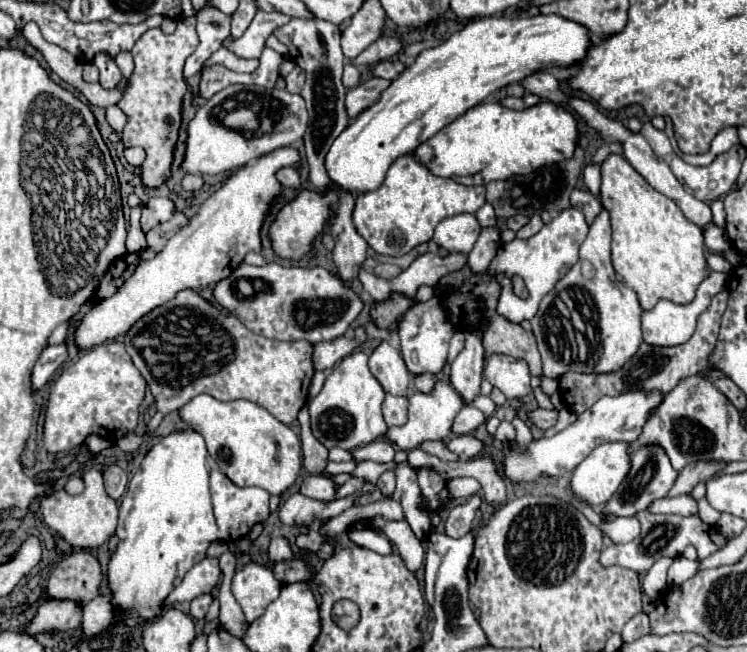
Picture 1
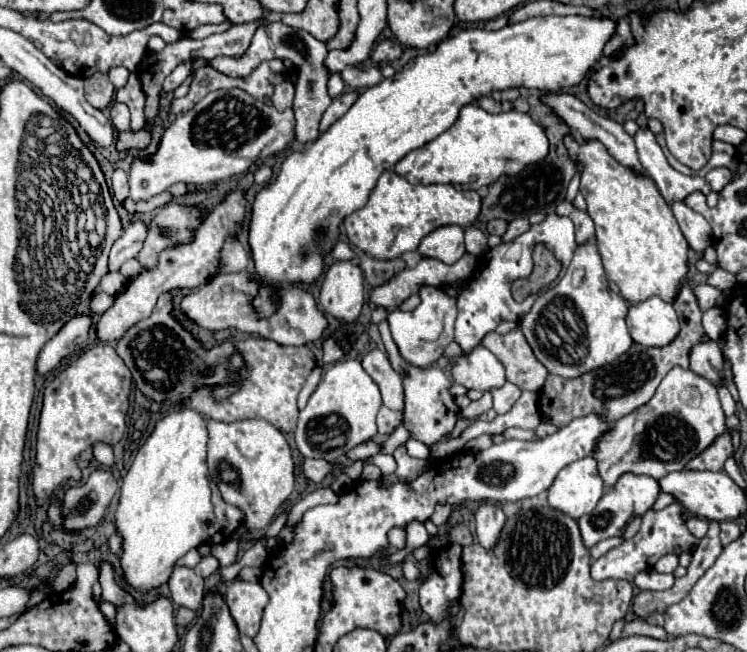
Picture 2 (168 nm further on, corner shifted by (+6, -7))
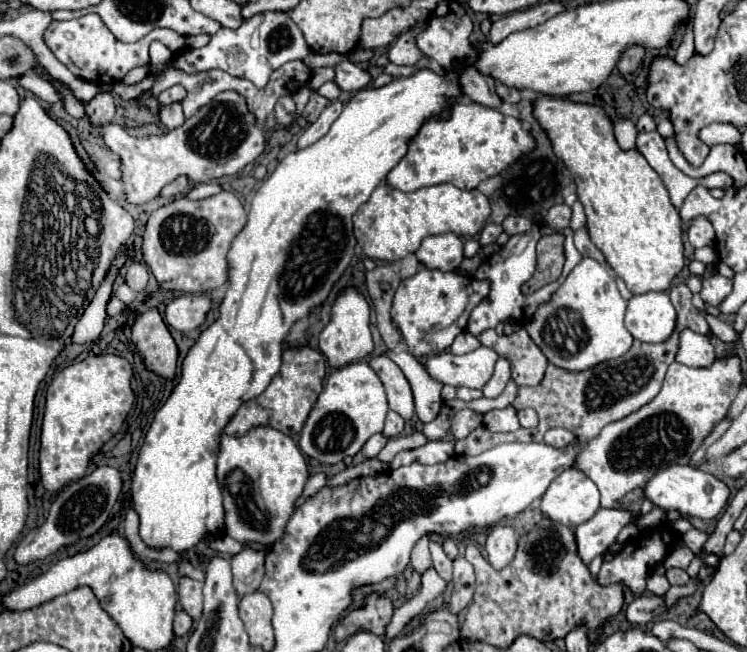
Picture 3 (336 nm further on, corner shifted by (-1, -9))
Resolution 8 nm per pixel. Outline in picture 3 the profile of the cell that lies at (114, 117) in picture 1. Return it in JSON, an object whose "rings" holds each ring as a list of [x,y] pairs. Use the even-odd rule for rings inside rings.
{"rings":[[[137,67],[137,69],[133,69],[131,73],[127,73],[125,77],[123,77],[123,83],[125,85],[137,85],[139,81],[143,81],[143,77],[147,77],[149,75],[149,67]]]}

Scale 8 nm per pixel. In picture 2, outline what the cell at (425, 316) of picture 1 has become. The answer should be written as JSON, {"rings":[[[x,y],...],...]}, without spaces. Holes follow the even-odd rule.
{"rings":[[[420,285],[418,295],[422,303],[414,311],[392,311],[388,315],[388,325],[392,337],[400,349],[404,361],[416,367],[428,367],[442,357],[444,347],[454,339],[454,319],[456,319],[456,297],[448,295],[442,287]]]}

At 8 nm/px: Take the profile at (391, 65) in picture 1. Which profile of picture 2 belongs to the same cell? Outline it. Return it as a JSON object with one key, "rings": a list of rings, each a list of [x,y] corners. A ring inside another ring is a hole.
{"rings":[[[360,63],[358,67],[348,65],[340,75],[342,75],[344,83],[346,83],[346,85],[350,85],[350,87],[354,87],[354,89],[374,87],[376,83],[380,83],[380,81],[382,81],[380,71],[378,71],[374,65],[368,65],[368,63]]]}

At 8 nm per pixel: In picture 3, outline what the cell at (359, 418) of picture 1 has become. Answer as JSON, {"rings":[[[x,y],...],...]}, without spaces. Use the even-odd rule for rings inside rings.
{"rings":[[[363,361],[349,363],[327,377],[325,389],[305,421],[299,447],[319,463],[339,463],[347,455],[359,453],[371,435],[383,431],[387,411],[387,395],[377,373]]]}

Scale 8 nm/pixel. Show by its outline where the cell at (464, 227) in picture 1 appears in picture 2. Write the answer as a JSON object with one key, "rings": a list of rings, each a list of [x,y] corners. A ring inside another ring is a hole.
{"rings":[[[458,225],[438,227],[420,241],[418,253],[422,257],[440,259],[448,265],[456,263],[456,259],[460,259],[466,253],[466,249],[464,249],[464,231]]]}

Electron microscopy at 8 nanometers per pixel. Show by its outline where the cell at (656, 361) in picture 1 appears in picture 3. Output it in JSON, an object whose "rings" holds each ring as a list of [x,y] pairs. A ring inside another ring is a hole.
{"rings":[[[685,283],[671,287],[669,297],[677,309],[677,327],[667,341],[655,343],[655,345],[635,341],[633,347],[625,355],[605,361],[605,363],[599,363],[599,365],[595,365],[587,371],[581,371],[581,373],[569,373],[569,371],[563,371],[555,365],[549,365],[543,381],[537,387],[519,387],[519,395],[515,399],[517,407],[531,405],[539,413],[539,425],[535,429],[521,429],[515,433],[479,433],[479,429],[475,429],[465,439],[455,441],[455,451],[459,455],[479,455],[479,453],[483,453],[495,445],[507,443],[507,441],[543,441],[545,431],[551,427],[565,427],[571,433],[575,433],[579,439],[589,441],[589,439],[597,437],[605,425],[619,421],[619,419],[635,413],[643,405],[647,405],[659,393],[665,373],[667,373],[669,365],[675,361],[675,353],[679,349],[679,333],[683,329],[693,329],[695,333],[705,335],[709,329],[707,319],[691,303],[693,293],[689,291],[689,287]]]}

